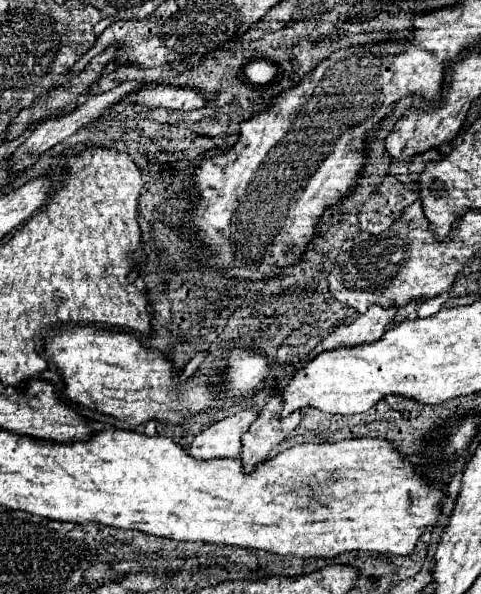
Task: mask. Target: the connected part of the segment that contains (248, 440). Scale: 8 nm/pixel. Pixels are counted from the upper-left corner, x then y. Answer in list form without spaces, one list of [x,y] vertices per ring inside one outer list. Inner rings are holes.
[[[271,397],[271,401],[261,409],[259,419],[243,435],[243,469],[253,471],[255,465],[269,457],[269,451],[277,447],[287,435],[301,423],[303,411],[293,411],[289,417],[281,419],[281,397]]]

